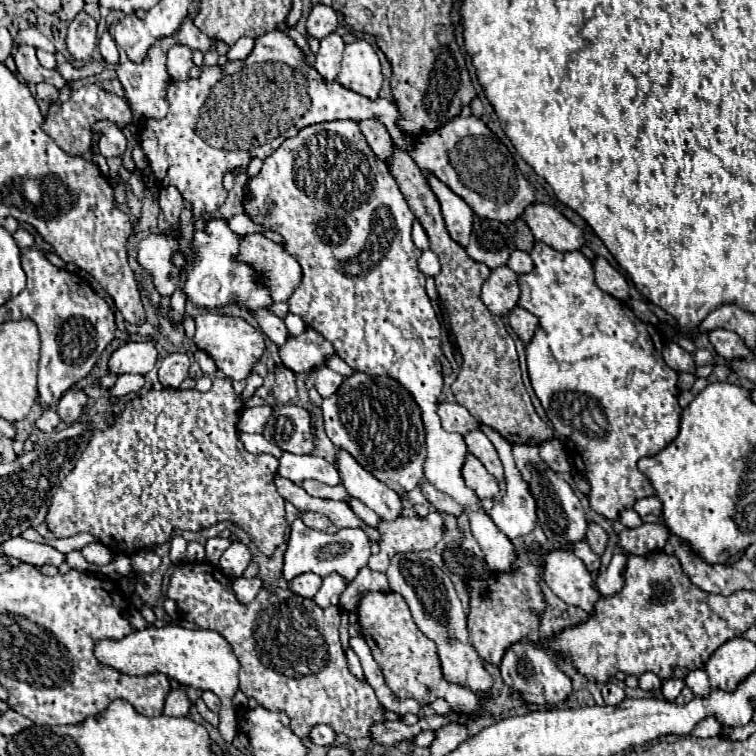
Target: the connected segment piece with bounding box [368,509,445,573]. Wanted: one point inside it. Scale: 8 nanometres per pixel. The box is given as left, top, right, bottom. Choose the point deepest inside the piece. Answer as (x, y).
(402, 534)

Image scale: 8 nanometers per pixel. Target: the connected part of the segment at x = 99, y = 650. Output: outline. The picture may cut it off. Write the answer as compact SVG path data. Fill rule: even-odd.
M147 625L145 629L131 631L123 639L103 639L95 643L95 659L105 665L113 667L119 673L125 675L153 675L163 673L169 679L179 681L185 687L195 687L201 691L213 691L221 699L221 717L219 717L219 733L221 737L231 743L237 733L237 717L235 709L231 705L231 699L235 691L239 689L237 671L239 661L235 655L231 655L229 643L217 633L209 629L185 629L179 625L167 625L163 629L157 629L155 625Z

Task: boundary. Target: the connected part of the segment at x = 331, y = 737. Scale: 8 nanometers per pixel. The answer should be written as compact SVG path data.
M315 725L311 729L311 733L309 733L309 741L311 743L325 745L325 747L329 747L335 741L335 737L337 737L337 733L331 727L327 727L327 725Z

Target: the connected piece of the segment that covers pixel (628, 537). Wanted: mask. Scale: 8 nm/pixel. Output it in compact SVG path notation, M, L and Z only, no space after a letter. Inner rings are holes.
M643 523L637 529L625 529L619 533L619 545L625 553L645 555L647 551L661 551L669 539L669 529L663 523Z

